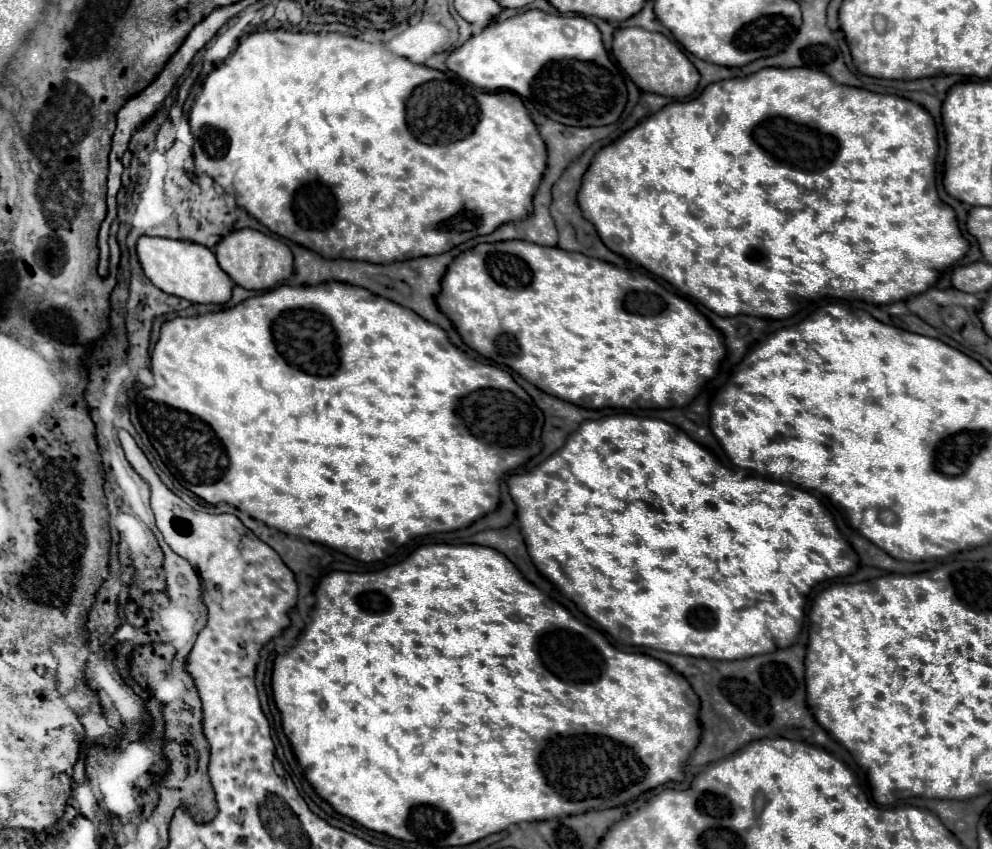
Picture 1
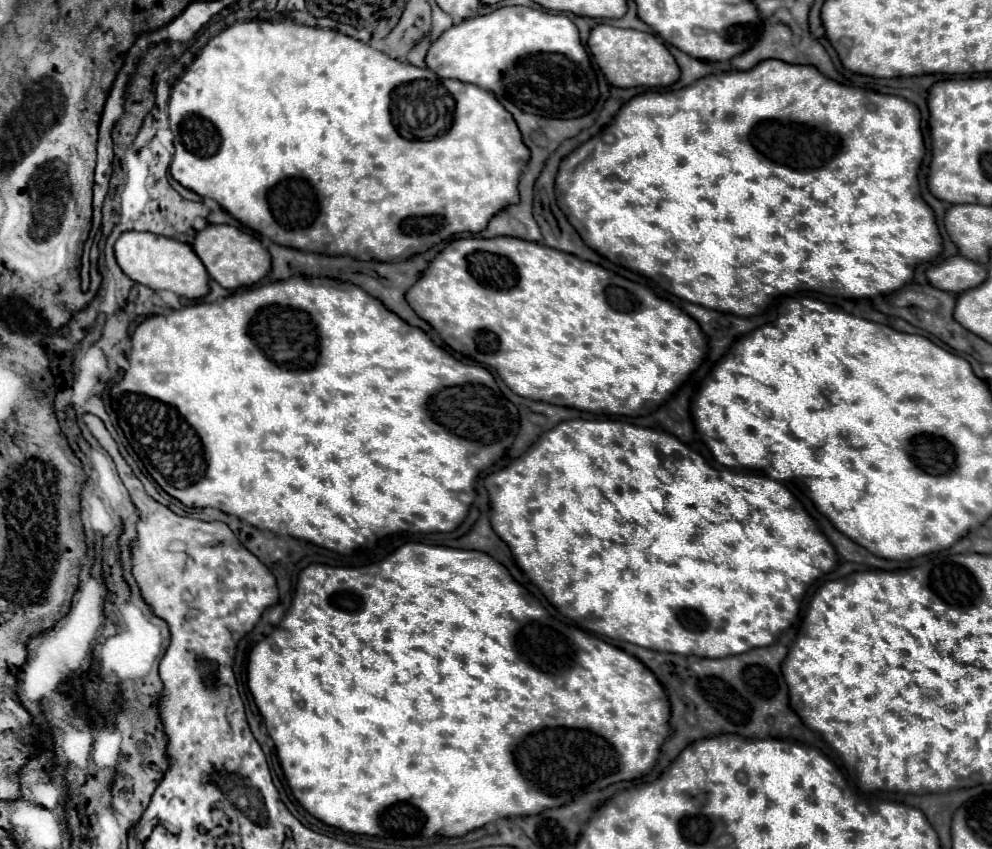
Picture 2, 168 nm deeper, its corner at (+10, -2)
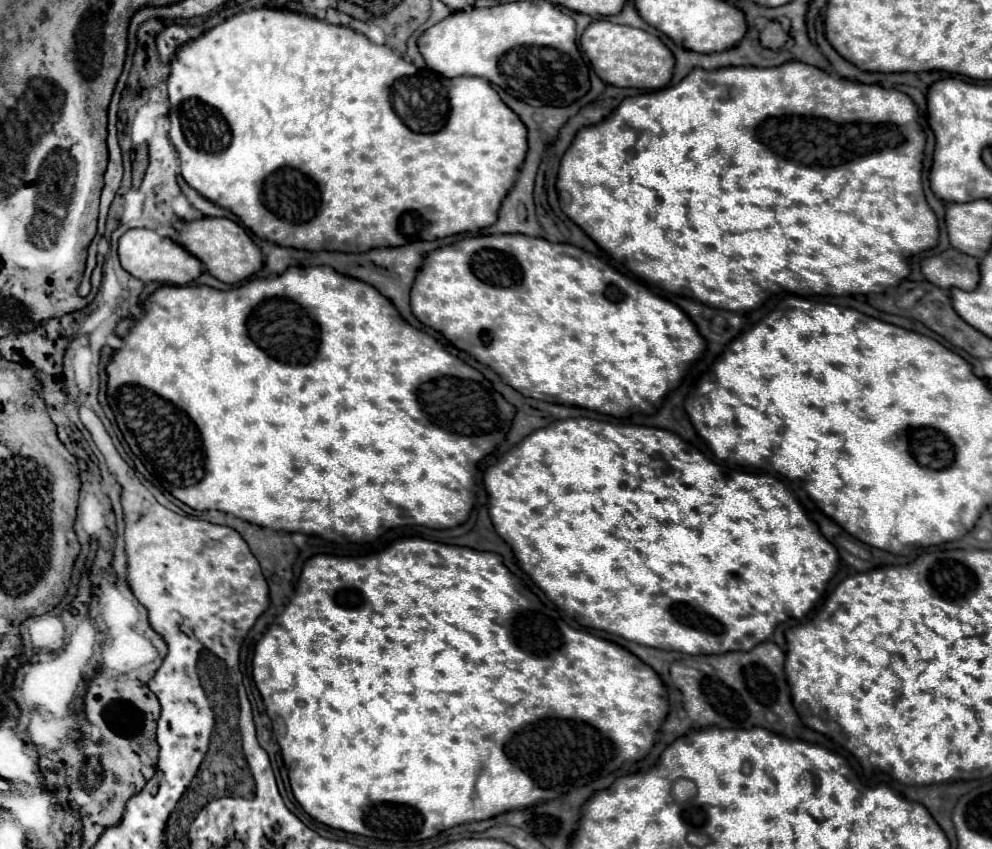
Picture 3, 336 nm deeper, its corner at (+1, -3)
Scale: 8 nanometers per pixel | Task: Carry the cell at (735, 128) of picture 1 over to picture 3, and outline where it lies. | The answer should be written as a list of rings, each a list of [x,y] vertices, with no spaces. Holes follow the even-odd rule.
[[[787,61],[787,63],[779,65],[779,67],[765,67],[765,69],[761,69],[761,67],[723,67],[723,69],[707,71],[707,69],[695,67],[681,83],[665,87],[665,89],[641,93],[641,95],[635,95],[635,97],[625,97],[621,101],[621,105],[611,115],[607,115],[603,121],[579,129],[575,139],[573,139],[573,143],[569,145],[569,149],[565,151],[565,155],[561,159],[559,173],[557,173],[557,193],[559,193],[561,211],[575,225],[579,225],[603,251],[607,251],[613,259],[623,263],[637,277],[653,281],[653,283],[659,283],[667,291],[679,291],[679,287],[687,287],[687,289],[691,289],[691,293],[693,293],[693,297],[697,301],[701,301],[705,305],[711,305],[711,307],[717,307],[717,309],[751,311],[751,309],[757,309],[771,295],[782,291],[797,293],[801,297],[814,295],[859,295],[859,293],[883,293],[887,287],[899,285],[899,281],[909,275],[907,259],[911,255],[915,255],[915,253],[921,253],[925,249],[935,247],[937,239],[939,239],[937,217],[931,211],[931,207],[927,205],[925,195],[923,195],[923,187],[921,187],[923,149],[925,149],[925,133],[921,131],[921,125],[917,123],[917,107],[915,107],[915,103],[911,101],[909,95],[905,95],[905,93],[901,93],[897,89],[883,89],[879,85],[865,85],[865,83],[839,79],[835,75],[829,75],[823,69],[817,69],[817,67],[801,63],[801,61]]]

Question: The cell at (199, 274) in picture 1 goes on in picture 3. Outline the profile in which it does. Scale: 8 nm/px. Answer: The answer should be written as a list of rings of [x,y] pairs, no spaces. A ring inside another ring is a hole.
[[[129,229],[129,231],[125,231],[125,235],[119,239],[117,251],[119,251],[121,267],[141,281],[185,285],[185,283],[195,281],[203,273],[203,265],[199,263],[199,259],[189,255],[181,245],[173,243],[173,239],[161,237],[151,229]]]

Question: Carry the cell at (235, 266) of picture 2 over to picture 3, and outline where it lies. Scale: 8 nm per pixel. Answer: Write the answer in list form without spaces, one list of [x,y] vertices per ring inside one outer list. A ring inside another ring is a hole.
[[[201,217],[185,221],[185,225],[177,231],[175,241],[193,257],[197,257],[213,277],[227,285],[241,283],[263,265],[263,255],[259,247],[251,241],[251,237],[245,233],[245,229],[239,223],[225,217]]]

